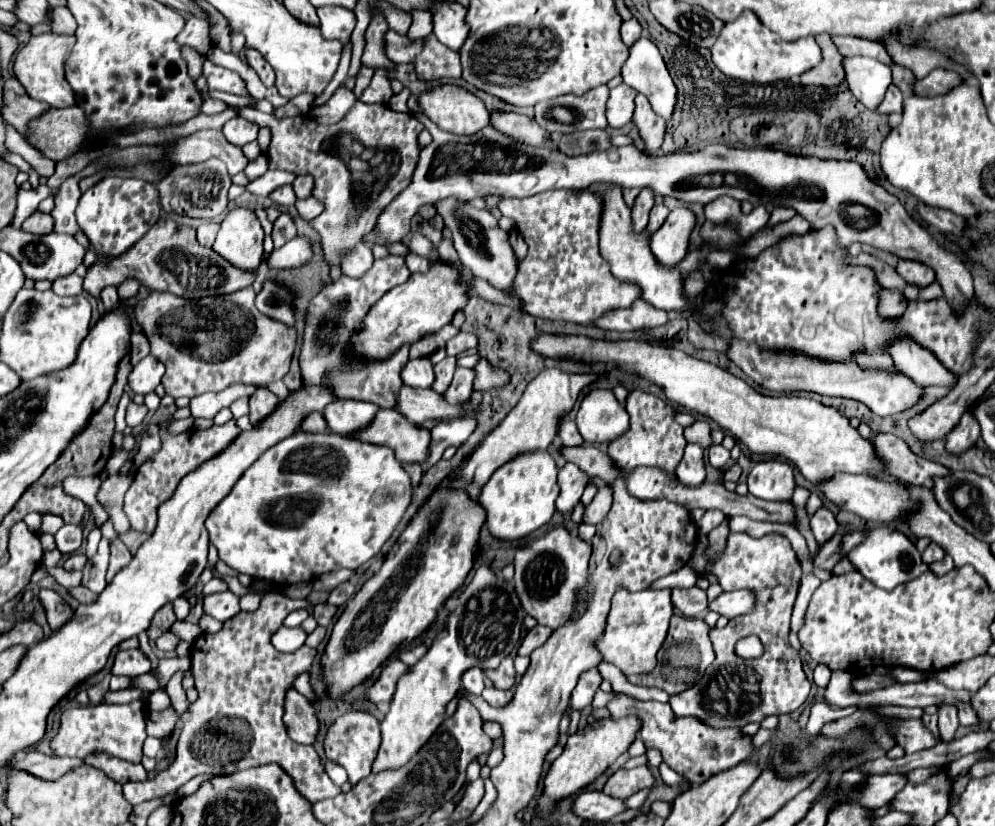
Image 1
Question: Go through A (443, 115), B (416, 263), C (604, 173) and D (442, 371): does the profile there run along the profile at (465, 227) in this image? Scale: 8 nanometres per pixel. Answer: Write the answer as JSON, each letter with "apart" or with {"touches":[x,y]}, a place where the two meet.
{"A":"apart","B":"apart","C":{"touches":[451,196]},"D":"apart"}

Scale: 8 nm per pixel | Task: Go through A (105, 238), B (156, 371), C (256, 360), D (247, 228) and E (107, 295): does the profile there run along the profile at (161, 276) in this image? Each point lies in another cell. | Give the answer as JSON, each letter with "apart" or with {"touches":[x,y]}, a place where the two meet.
{"A":{"touches":[137,240]},"B":"apart","C":{"touches":[201,296]},"D":{"touches":[231,262]},"E":{"touches":[105,286]}}

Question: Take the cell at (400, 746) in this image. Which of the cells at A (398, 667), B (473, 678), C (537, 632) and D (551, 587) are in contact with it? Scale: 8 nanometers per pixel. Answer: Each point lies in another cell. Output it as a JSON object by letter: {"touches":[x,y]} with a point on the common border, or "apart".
{"A":{"touches":[396,684]},"B":{"touches":[464,671]},"C":{"touches":[518,642]},"D":{"touches":[518,597]}}

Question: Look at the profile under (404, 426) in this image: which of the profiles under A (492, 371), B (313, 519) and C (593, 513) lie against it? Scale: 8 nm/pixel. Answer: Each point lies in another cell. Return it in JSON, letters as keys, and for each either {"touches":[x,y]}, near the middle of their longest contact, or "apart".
{"A":"apart","B":{"touches":[381,445]},"C":"apart"}

